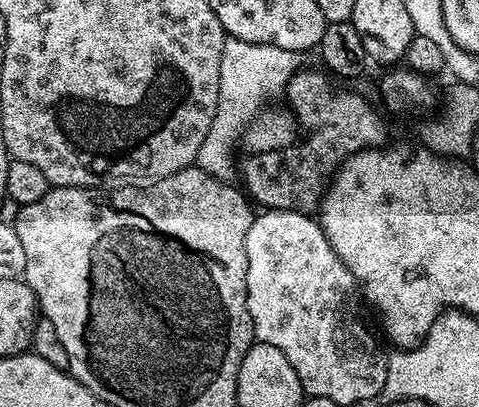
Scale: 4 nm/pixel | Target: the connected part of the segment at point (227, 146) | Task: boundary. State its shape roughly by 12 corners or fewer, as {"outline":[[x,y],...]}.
{"outline":[[227,38],[196,165],[233,180],[234,150],[303,52]]}

